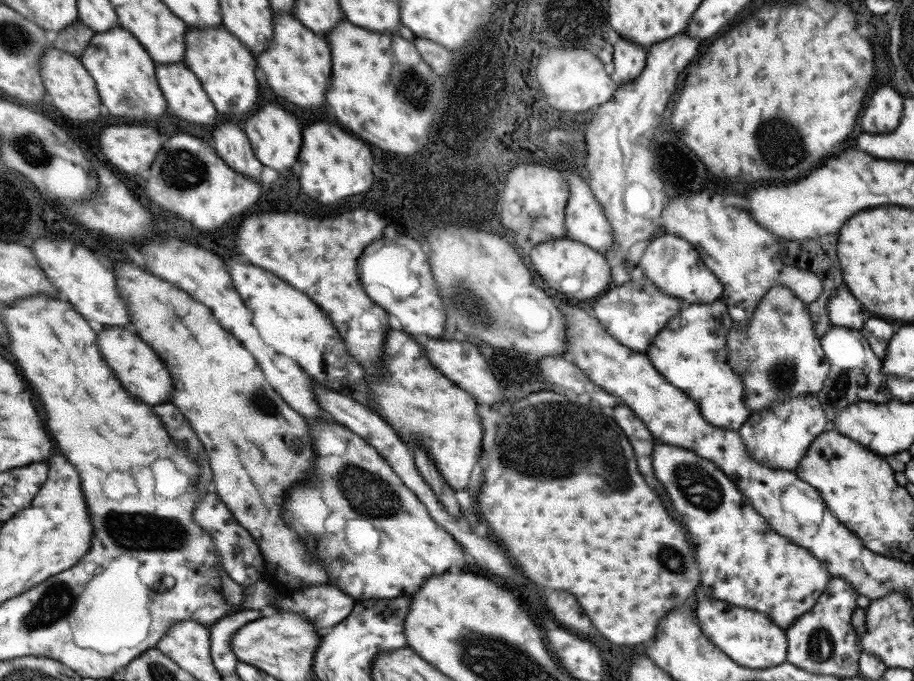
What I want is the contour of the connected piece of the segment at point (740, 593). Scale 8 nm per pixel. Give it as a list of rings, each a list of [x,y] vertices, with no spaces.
[[[656,441],[652,448],[651,464],[654,475],[665,488],[667,498],[671,500],[675,514],[689,532],[691,544],[695,546],[694,555],[703,584],[701,590],[705,596],[763,613],[783,631],[815,604],[829,581],[827,568],[806,548],[791,544],[787,538],[771,530],[765,519],[736,488],[736,484],[711,461],[686,448]]]

